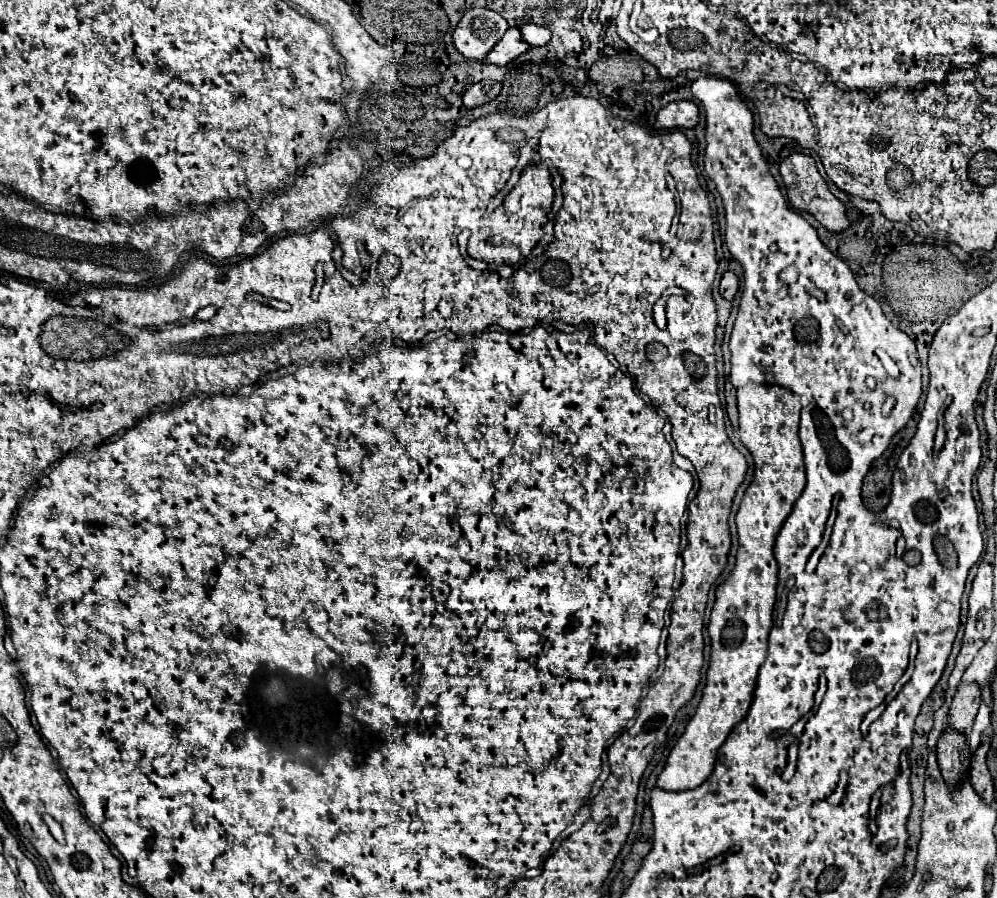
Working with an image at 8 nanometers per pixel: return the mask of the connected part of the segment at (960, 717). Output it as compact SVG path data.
M959 684L957 694L953 696L953 702L951 702L951 710L949 710L949 726L955 726L961 732L967 732L967 728L973 726L979 704L981 704L979 686Z

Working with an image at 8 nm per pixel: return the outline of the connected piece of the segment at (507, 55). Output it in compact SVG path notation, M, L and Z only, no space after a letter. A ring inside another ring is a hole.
M509 28L507 36L503 36L503 40L499 40L499 44L495 46L495 52L491 52L491 56L487 56L485 62L495 64L495 66L507 66L513 58L517 58L519 54L527 52L529 46L523 40L519 28Z

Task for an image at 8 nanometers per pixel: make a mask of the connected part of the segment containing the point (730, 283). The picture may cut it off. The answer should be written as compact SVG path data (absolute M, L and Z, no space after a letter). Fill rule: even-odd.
M725 272L723 278L721 278L721 286L719 286L719 292L725 300L733 300L735 294L737 294L737 288L739 288L739 280L733 272Z

